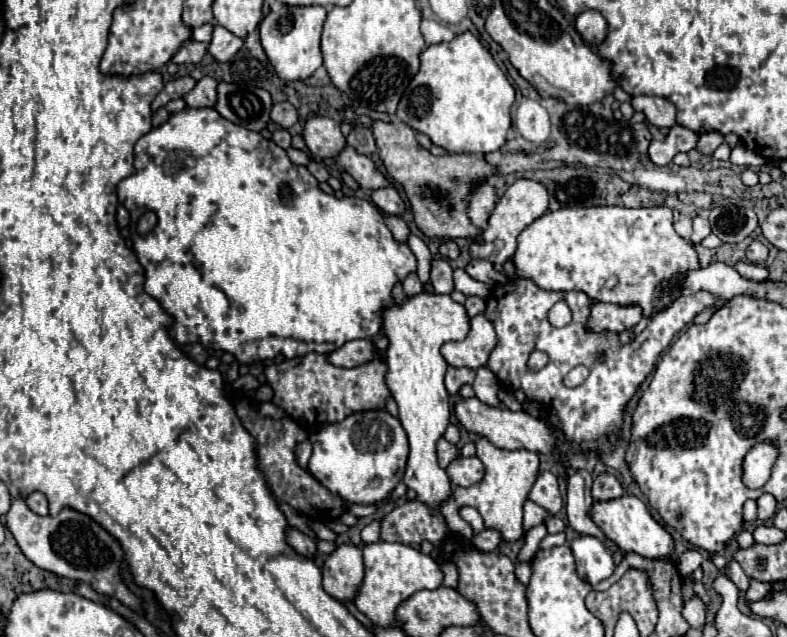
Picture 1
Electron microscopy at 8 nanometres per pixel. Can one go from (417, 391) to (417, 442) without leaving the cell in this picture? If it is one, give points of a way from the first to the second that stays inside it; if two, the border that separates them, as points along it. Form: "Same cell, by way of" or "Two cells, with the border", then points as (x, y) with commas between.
Same cell, by way of (424, 416)

